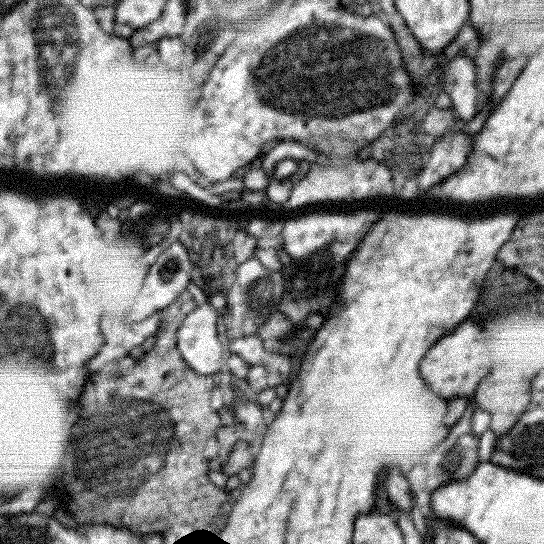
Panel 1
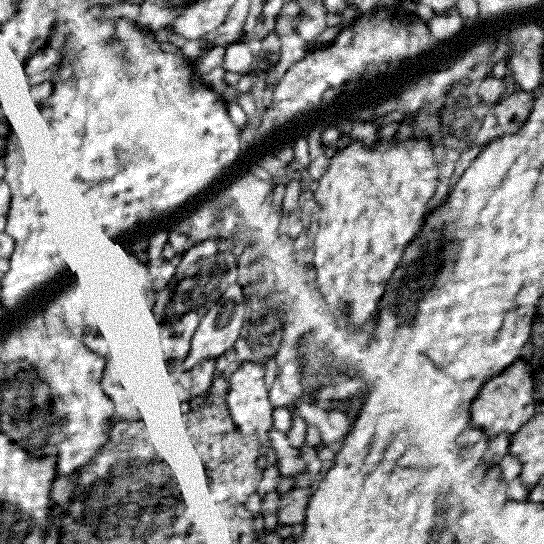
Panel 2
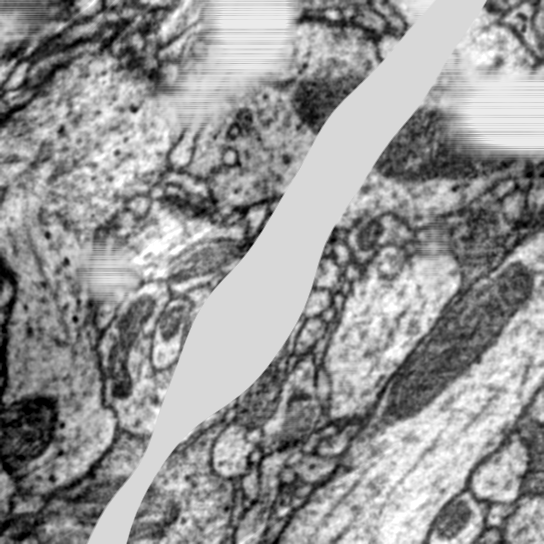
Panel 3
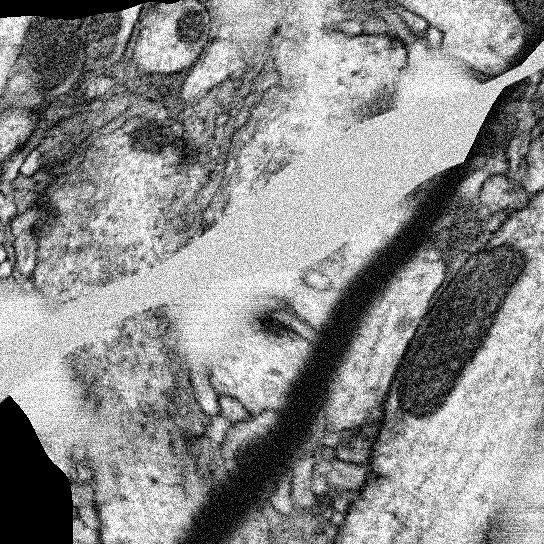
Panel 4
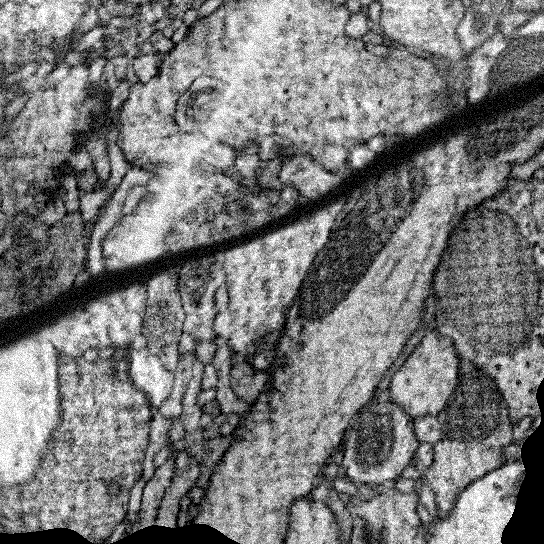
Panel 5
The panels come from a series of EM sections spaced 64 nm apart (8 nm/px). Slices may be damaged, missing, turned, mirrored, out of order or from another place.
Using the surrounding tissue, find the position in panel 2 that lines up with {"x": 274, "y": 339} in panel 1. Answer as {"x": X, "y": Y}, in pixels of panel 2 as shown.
{"x": 327, "y": 400}

